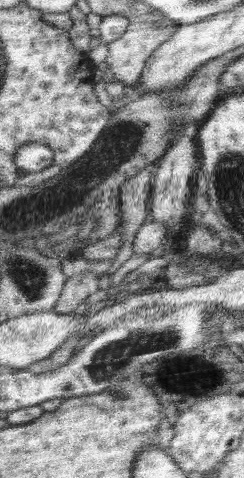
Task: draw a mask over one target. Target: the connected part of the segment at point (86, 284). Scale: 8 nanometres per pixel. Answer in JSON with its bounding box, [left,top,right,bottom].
[52,271,99,314]

